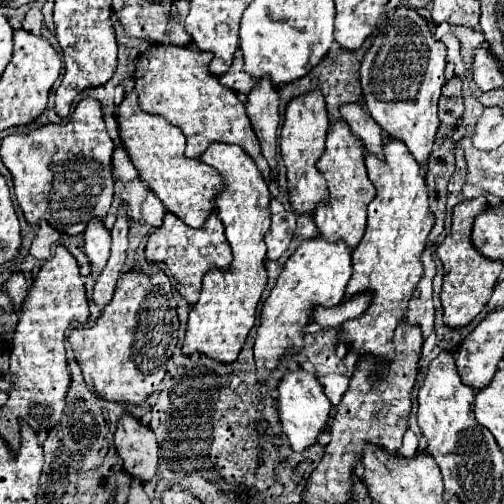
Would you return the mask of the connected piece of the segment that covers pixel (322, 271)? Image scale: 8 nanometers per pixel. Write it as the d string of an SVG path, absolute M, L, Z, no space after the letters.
M325 236L303 240L301 246L289 256L275 288L263 304L261 326L255 340L255 362L261 380L277 366L285 350L303 348L303 326L309 320L311 308L315 306L335 306L345 298L345 286L351 276L351 250L343 240L327 240Z

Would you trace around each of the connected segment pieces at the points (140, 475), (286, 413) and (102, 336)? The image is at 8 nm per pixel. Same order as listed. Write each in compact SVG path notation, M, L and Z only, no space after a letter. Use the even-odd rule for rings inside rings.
M123 414L115 430L115 448L129 476L147 482L157 472L157 440L153 430L135 416Z
M303 368L287 370L285 376L281 378L281 382L277 386L277 408L279 408L281 430L287 436L289 444L295 452L301 452L307 446L317 442L317 436L323 430L323 426L329 422L329 414L331 414L331 402L325 396L323 386L319 384L317 376Z
M129 270L119 276L115 294L95 326L89 330L71 330L69 340L83 378L97 396L115 402L143 404L145 398L159 388L167 372L165 364L177 346L177 330L177 300L173 300L173 288L165 272L145 274L141 270Z

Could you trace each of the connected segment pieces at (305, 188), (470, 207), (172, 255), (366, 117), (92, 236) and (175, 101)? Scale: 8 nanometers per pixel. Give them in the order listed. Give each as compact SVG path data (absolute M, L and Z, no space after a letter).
M309 90L303 96L295 96L285 110L285 122L281 128L281 154L283 164L287 168L287 180L289 180L289 200L299 214L311 214L319 202L325 202L327 196L327 184L321 172L317 172L317 158L325 150L325 136L329 130L329 118L327 118L327 104L321 94L321 90Z
M485 196L459 202L453 208L453 230L437 248L437 256L445 268L443 290L441 290L441 302L443 302L443 312L445 312L443 320L451 328L459 328L459 326L469 324L483 310L483 306L489 302L493 288L495 288L495 282L503 270L501 260L485 258L471 242L471 230L473 230L475 216L485 212L487 206L489 206L489 202Z
M167 212L163 218L163 224L149 236L145 256L149 262L163 262L169 268L169 272L173 274L173 280L177 282L179 294L191 304L199 300L201 280L205 272L209 272L211 268L229 268L231 264L231 248L227 244L223 222L217 216L217 212L211 212L203 228L179 226L179 218Z
M349 102L343 104L339 108L341 116L349 122L351 130L355 136L361 138L363 146L373 152L375 156L381 156L381 148L383 148L383 130L379 128L379 124L371 118L371 114L367 112L367 108L359 102Z
M95 218L89 222L89 226L83 232L85 236L85 254L89 256L89 262L93 264L95 270L91 270L93 278L101 272L101 268L107 264L109 258L109 248L111 248L111 230L105 226L101 218Z
M157 46L157 50L143 52L137 60L135 70L135 90L139 94L139 106L147 114L165 118L169 124L177 126L187 138L187 158L199 158L201 152L213 142L237 144L241 146L261 170L265 182L271 182L271 168L261 154L259 140L251 128L245 114L245 104L237 92L219 84L219 78L209 72L209 62L213 54L177 46Z

